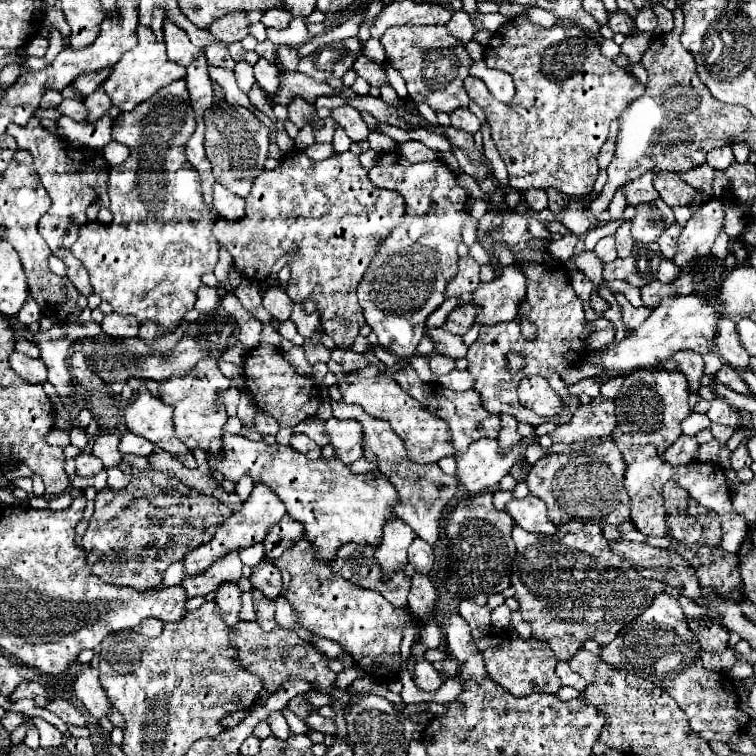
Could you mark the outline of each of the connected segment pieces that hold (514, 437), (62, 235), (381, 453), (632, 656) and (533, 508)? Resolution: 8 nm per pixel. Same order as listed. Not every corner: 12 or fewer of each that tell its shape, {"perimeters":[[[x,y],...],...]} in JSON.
{"perimeters":[[[501,415],[499,447],[509,451],[521,443],[517,421],[511,415]],[[9,125],[51,197],[39,233],[85,297],[71,255],[88,206],[107,193],[107,161],[45,127]],[[333,401],[361,423],[364,456],[379,459],[401,497],[395,513],[429,545],[457,491],[437,463],[419,465],[383,419]],[[661,593],[599,657],[667,691],[705,741],[747,731],[727,673],[703,669]],[[513,499],[507,513],[531,533],[555,535],[541,499]]]}

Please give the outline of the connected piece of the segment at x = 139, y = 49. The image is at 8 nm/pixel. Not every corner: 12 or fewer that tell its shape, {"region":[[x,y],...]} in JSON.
{"region":[[153,31],[103,83],[111,103],[131,111],[157,89],[185,79]]}

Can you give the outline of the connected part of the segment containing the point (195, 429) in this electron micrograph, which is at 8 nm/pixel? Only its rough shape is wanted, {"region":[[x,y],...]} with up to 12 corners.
{"region":[[213,357],[161,383],[175,435],[191,451],[221,451],[229,389]]}

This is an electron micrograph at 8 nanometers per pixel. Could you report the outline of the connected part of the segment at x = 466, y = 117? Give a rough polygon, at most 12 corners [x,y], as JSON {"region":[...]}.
{"region":[[469,109],[449,113],[453,127],[475,133],[479,119]]}

